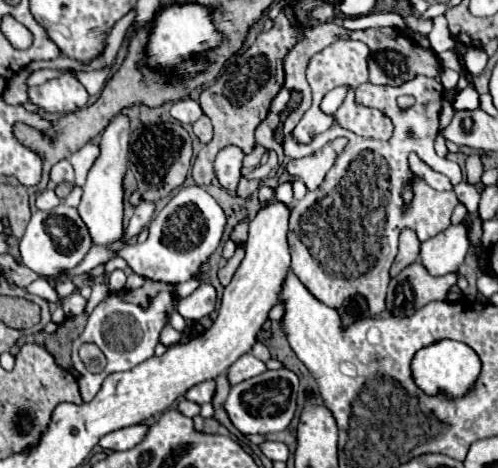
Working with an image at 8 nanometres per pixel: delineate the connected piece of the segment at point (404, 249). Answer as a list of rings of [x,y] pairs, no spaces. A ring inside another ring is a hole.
[[[403,229],[399,235],[399,253],[391,267],[391,277],[399,275],[407,265],[419,259],[419,239],[411,229]]]

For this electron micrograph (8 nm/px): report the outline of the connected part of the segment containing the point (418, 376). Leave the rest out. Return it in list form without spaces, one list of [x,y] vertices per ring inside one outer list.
[[[441,339],[435,341],[423,349],[419,349],[411,359],[411,377],[415,385],[425,395],[447,395],[451,399],[465,397],[473,387],[481,373],[481,361],[479,355],[465,343],[453,341],[453,339]]]

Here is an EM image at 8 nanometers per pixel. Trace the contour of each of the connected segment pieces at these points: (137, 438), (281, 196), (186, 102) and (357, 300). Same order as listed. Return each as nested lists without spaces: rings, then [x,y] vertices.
[[[145,423],[111,431],[111,433],[101,437],[101,447],[105,451],[125,451],[125,449],[131,449],[131,447],[135,447],[137,443],[141,443],[145,439],[147,431],[149,431],[149,427]]]
[[[281,183],[277,185],[275,189],[275,199],[279,203],[283,203],[285,207],[293,207],[293,189],[291,189],[291,183]]]
[[[183,99],[183,101],[175,101],[175,103],[171,105],[171,115],[173,115],[179,123],[195,123],[195,121],[203,115],[203,111],[201,111],[201,107],[199,107],[197,101],[193,101],[193,99]]]
[[[361,295],[349,297],[349,299],[337,309],[337,313],[339,313],[339,317],[341,317],[343,327],[349,327],[349,325],[351,325],[353,321],[357,321],[357,319],[371,317],[371,315],[369,315],[369,307],[367,307],[367,301],[365,301],[365,297],[361,297]]]

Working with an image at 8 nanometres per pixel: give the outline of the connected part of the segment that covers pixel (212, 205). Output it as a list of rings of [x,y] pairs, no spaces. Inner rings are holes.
[[[199,185],[193,187],[185,187],[181,189],[149,223],[149,237],[145,243],[141,245],[129,245],[125,251],[121,251],[121,255],[125,255],[127,265],[141,277],[149,277],[153,281],[163,281],[163,283],[183,283],[191,277],[197,275],[199,267],[215,253],[215,249],[221,243],[221,235],[225,231],[227,225],[227,215],[221,209],[221,205]]]

